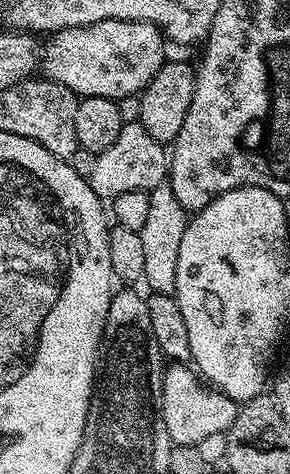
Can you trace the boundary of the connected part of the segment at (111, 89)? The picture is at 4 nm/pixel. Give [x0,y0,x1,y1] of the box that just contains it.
[41,21,165,101]

